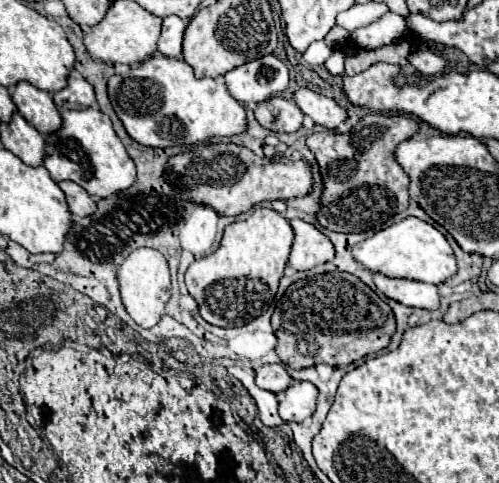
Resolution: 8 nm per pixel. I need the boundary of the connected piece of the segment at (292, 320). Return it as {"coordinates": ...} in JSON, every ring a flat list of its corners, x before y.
{"coordinates":[[326,272,288,286,276,302,272,328,278,338,276,354,280,360,300,370,314,364,350,366,372,352,380,352,390,344,396,320,390,306,362,280,348,272]]}

